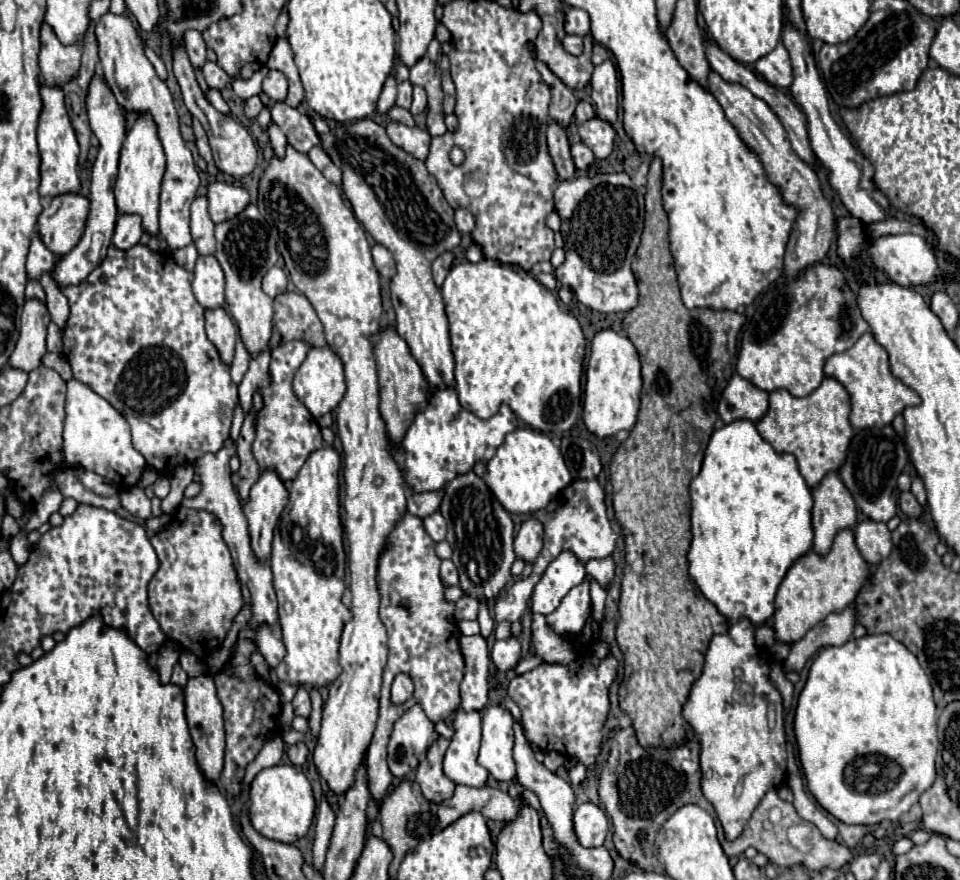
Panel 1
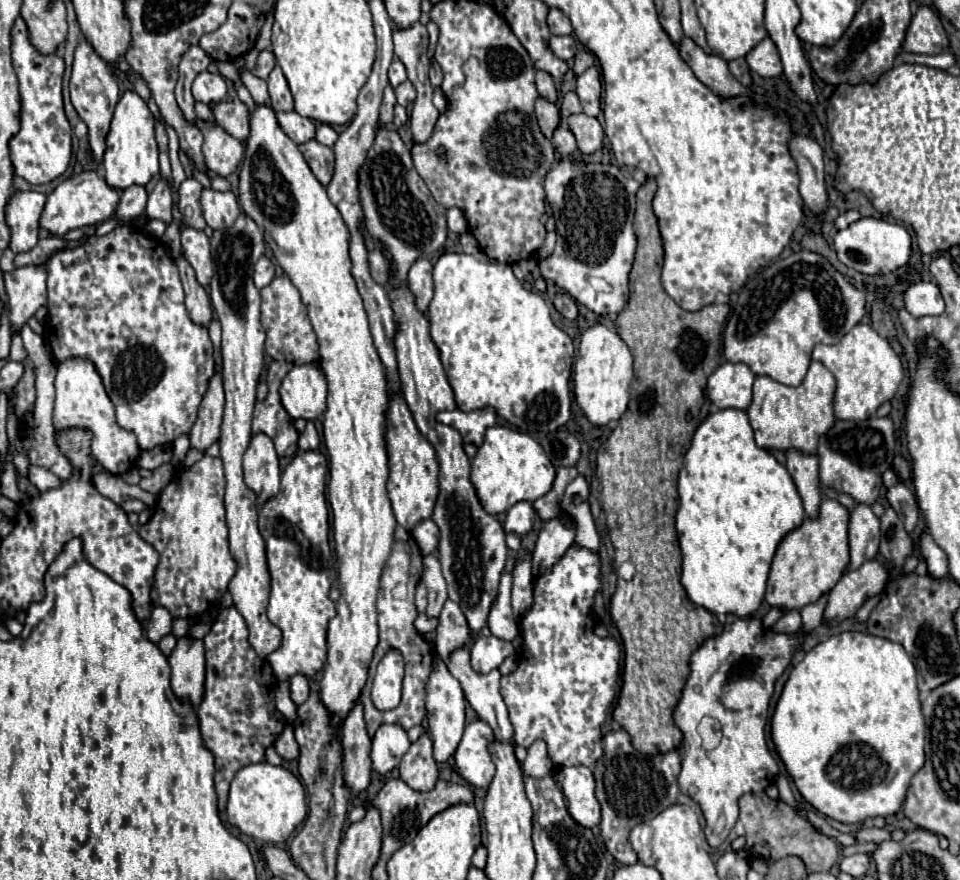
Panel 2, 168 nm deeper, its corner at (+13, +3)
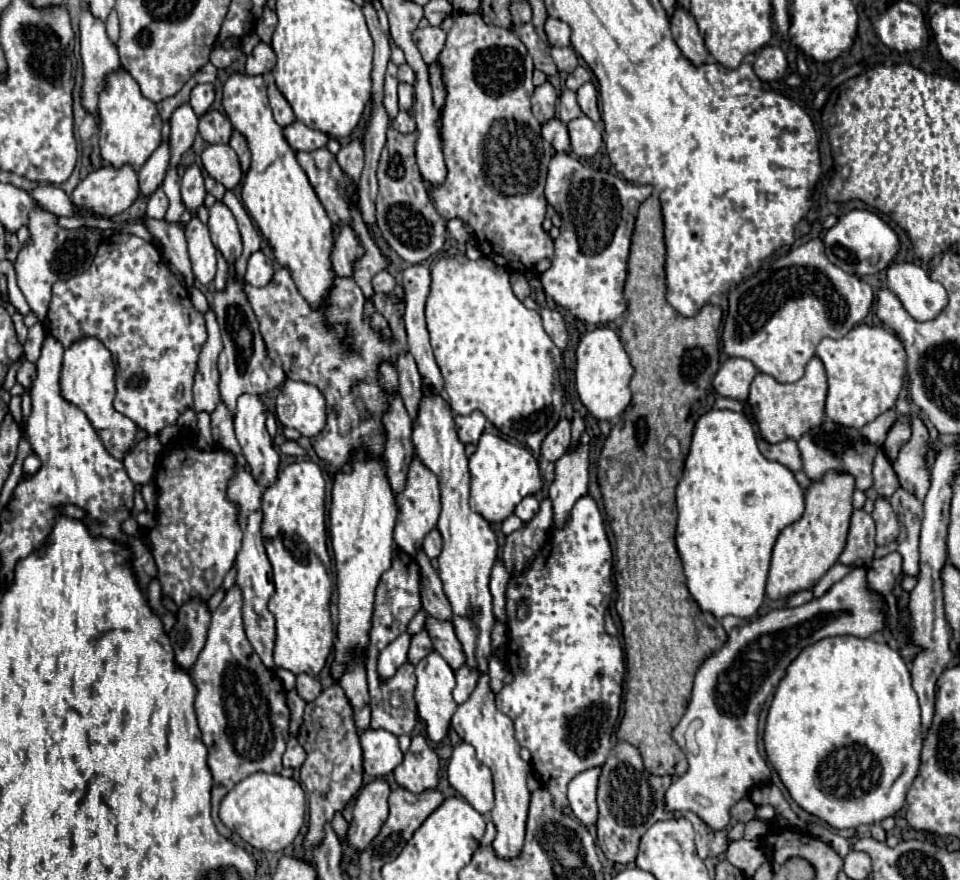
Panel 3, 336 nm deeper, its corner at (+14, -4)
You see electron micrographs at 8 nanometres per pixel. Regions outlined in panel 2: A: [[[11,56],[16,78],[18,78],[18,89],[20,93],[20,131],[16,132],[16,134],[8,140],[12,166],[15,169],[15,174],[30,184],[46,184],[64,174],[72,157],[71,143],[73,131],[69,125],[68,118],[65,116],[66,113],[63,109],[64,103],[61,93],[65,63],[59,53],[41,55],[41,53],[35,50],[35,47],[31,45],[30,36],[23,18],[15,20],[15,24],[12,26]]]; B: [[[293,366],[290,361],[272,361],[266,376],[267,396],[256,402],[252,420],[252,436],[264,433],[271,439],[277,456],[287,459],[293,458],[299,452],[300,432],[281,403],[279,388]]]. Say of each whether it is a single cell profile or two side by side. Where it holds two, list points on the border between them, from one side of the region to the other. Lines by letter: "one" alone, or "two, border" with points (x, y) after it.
A: one
B: one

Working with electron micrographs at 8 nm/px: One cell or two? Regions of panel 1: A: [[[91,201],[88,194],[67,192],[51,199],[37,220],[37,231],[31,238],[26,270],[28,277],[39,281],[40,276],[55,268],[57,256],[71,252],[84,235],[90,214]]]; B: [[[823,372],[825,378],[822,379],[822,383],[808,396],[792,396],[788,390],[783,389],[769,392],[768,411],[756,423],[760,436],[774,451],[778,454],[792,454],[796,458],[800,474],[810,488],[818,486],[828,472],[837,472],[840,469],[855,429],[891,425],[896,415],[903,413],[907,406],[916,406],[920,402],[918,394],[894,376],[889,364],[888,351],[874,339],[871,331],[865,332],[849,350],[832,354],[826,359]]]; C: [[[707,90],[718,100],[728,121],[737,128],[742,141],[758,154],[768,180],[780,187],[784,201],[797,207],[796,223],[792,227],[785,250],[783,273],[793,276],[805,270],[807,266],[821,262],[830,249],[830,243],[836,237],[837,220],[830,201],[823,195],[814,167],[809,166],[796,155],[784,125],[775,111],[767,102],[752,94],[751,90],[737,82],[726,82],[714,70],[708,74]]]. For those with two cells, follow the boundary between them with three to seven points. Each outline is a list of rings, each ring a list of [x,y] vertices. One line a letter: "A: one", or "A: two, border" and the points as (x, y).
A: two, border (36, 232), (41, 235), (43, 243), (56, 257)
B: two, border (825, 376), (835, 377), (847, 392), (850, 401), (850, 415), (848, 419), (854, 429)
C: one

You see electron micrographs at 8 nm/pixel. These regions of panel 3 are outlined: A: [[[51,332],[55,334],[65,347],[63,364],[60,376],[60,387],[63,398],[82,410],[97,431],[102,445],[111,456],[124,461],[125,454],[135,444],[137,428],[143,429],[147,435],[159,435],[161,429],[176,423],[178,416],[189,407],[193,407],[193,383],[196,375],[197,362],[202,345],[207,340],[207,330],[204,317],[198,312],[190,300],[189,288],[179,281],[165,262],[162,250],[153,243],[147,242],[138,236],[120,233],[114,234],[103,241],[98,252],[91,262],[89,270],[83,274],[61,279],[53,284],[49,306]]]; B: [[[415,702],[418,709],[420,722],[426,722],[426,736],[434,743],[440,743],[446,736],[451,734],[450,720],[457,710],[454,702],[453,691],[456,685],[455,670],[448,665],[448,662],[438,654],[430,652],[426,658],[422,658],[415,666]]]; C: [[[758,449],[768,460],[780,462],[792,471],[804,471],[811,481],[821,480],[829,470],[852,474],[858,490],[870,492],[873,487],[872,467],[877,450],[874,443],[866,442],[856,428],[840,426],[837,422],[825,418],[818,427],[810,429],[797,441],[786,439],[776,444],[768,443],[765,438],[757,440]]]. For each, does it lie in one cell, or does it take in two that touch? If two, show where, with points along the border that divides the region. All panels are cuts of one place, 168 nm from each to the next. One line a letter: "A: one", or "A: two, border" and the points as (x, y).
A: two, border (65, 347), (85, 335), (93, 335), (104, 344), (114, 365), (113, 406), (137, 427)
B: one
C: two, border (797, 441), (796, 445), (802, 464), (801, 469)

